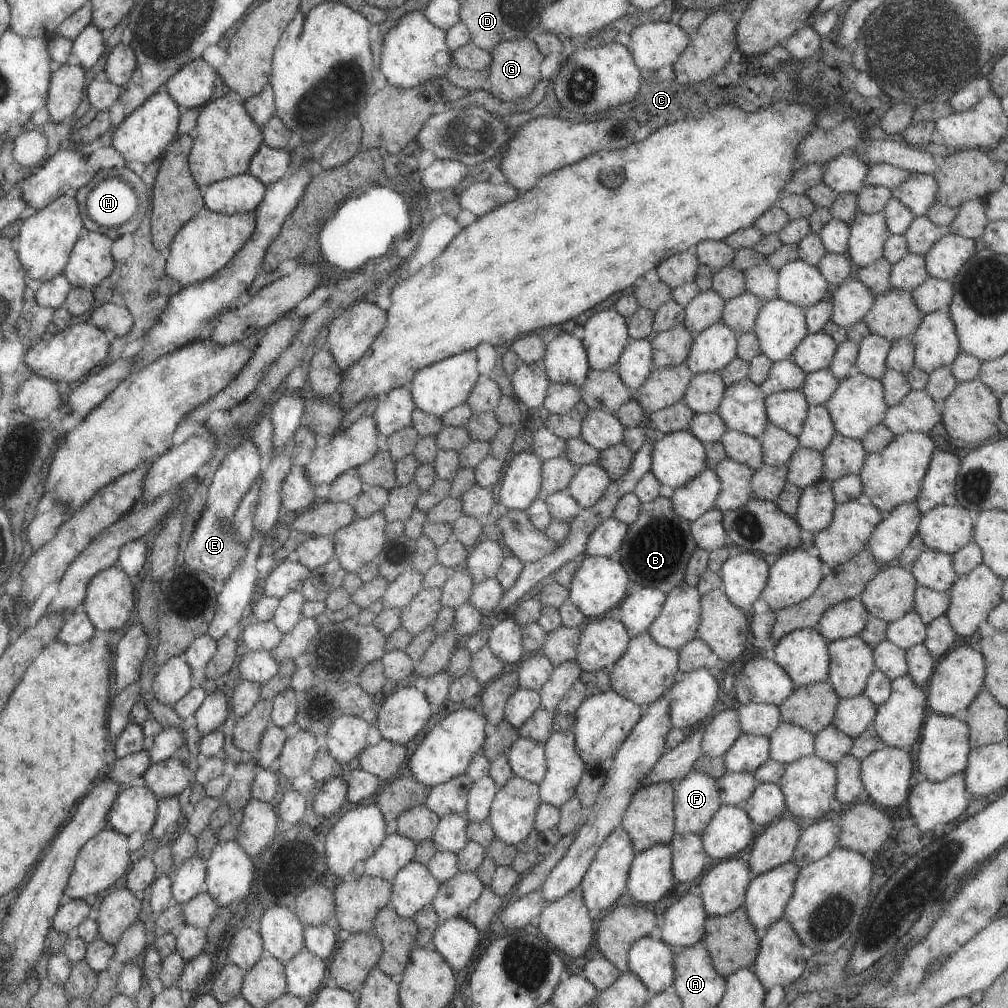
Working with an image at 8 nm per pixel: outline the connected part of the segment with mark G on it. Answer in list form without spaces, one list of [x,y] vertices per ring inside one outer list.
[[[549,32],[539,33],[533,41],[527,38],[508,39],[499,42],[491,51],[491,63],[487,69],[487,77],[489,80],[489,93],[499,101],[508,102],[519,100],[529,94],[535,84],[538,84],[540,78],[539,65],[542,58],[549,54],[560,54],[561,38]]]

